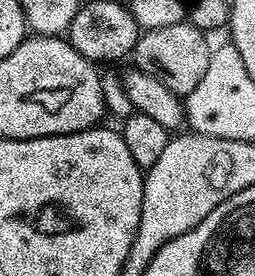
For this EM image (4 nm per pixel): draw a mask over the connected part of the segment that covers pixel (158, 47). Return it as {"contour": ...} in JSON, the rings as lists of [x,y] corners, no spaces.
{"contour":[[[180,22],[173,26],[146,29],[140,35],[133,53],[138,71],[147,72],[153,78],[165,82],[180,98],[186,98],[201,82],[209,67],[212,45],[207,45],[208,37],[190,22]]]}

